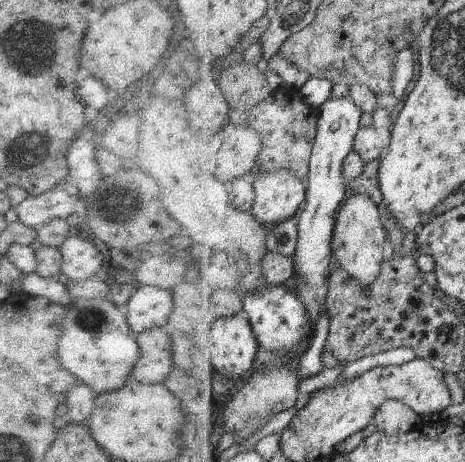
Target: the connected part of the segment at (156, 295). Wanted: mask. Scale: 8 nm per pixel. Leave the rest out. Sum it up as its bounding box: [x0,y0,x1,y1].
[127,285,176,337]

